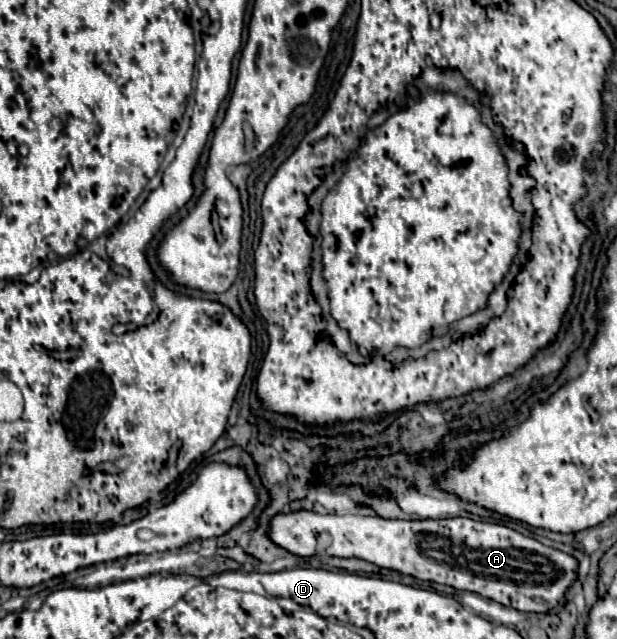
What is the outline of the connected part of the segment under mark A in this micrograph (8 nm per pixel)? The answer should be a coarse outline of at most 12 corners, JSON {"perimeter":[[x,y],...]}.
{"perimeter":[[282,513],[300,557],[358,557],[548,613],[579,563],[496,523]]}

